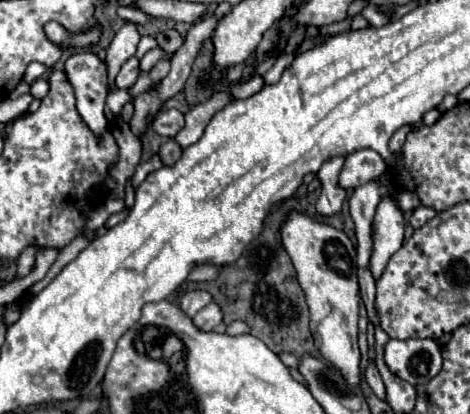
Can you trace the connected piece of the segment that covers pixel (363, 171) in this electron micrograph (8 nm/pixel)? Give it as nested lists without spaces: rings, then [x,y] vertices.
[[[369,148],[357,150],[347,156],[345,166],[339,174],[339,186],[345,190],[359,188],[359,186],[379,178],[385,172],[387,172],[387,166],[377,152],[373,152]]]

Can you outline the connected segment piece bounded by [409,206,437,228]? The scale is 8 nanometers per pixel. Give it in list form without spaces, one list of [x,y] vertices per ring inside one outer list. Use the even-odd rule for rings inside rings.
[[[421,206],[421,208],[417,208],[415,212],[413,212],[413,216],[411,216],[411,226],[413,228],[421,228],[423,224],[425,224],[425,220],[431,220],[431,218],[435,218],[437,216],[437,212],[433,210],[433,208],[427,208],[427,206]]]

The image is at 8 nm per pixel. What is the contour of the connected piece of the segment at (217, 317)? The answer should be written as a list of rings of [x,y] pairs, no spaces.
[[[211,302],[211,304],[207,304],[203,310],[199,310],[199,312],[193,316],[193,322],[195,322],[195,326],[201,328],[201,330],[213,330],[217,324],[223,322],[221,308],[219,308],[215,302]]]

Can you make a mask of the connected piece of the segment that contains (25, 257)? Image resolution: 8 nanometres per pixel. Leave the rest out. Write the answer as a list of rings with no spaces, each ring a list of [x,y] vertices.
[[[29,244],[29,246],[23,250],[23,254],[19,256],[17,278],[23,278],[23,276],[27,276],[27,274],[31,272],[31,268],[33,268],[33,264],[35,264],[37,252],[39,252],[39,246],[37,246],[37,244]]]

